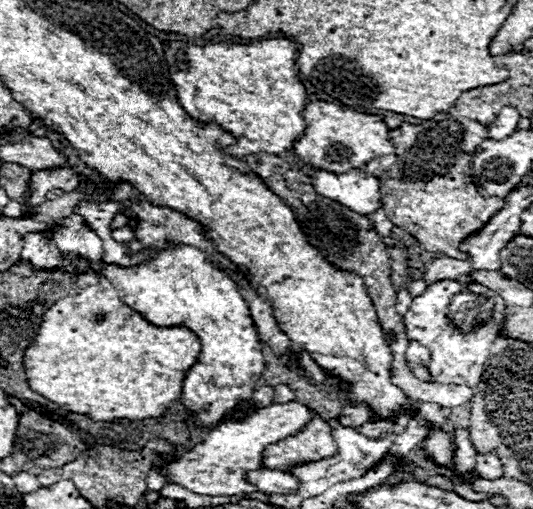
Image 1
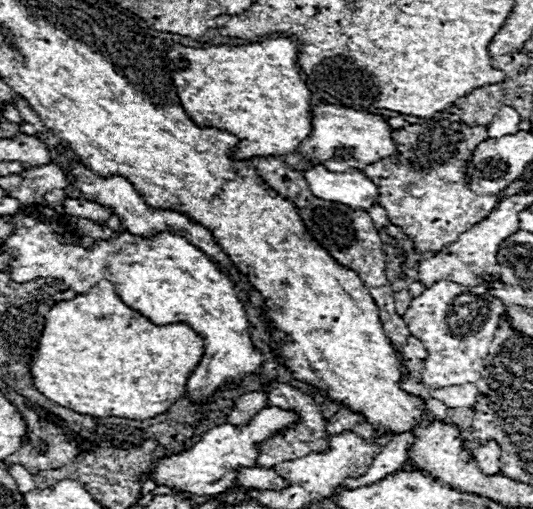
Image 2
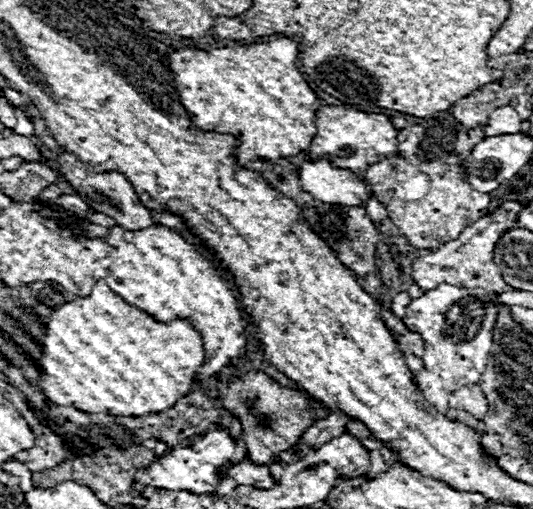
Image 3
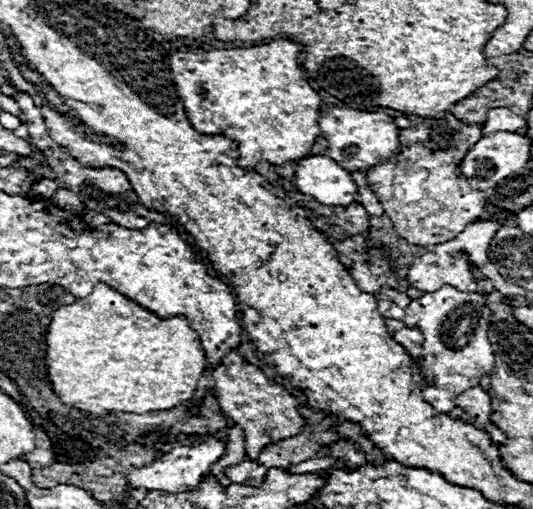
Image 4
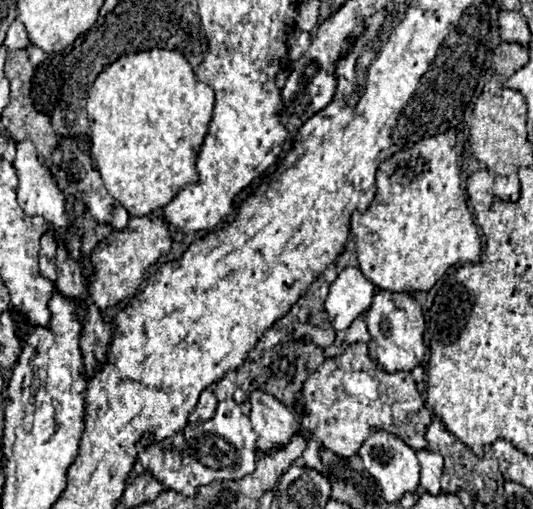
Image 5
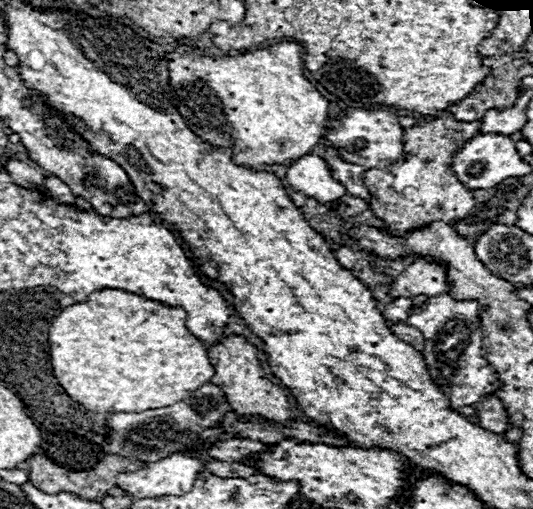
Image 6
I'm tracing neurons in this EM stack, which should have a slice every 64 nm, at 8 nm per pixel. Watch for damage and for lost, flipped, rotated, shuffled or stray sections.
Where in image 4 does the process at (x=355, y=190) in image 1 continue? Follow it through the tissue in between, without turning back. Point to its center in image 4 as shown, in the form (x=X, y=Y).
(x=321, y=178)

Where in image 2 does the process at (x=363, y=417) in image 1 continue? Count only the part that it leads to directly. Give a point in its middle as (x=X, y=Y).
(x=344, y=420)

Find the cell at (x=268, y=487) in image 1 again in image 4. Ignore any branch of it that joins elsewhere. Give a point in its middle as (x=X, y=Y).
(x=248, y=473)

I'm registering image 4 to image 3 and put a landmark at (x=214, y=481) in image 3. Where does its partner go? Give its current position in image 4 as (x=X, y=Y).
(x=214, y=481)

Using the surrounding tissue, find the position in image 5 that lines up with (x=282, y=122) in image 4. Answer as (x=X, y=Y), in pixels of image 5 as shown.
(x=400, y=252)

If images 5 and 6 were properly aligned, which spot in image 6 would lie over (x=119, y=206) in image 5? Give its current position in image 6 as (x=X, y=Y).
(x=199, y=394)

